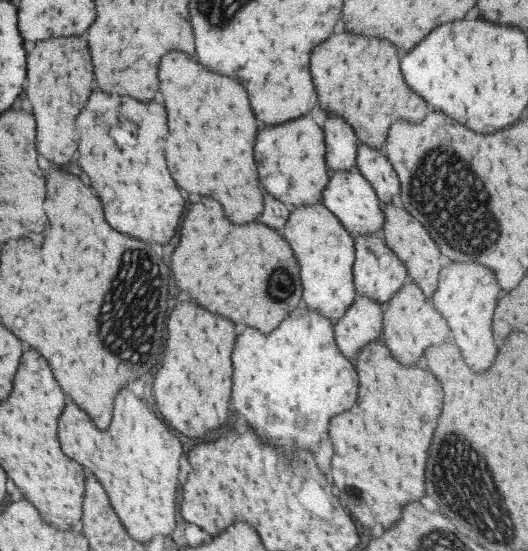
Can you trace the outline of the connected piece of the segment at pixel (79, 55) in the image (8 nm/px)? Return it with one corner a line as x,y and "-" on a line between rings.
50,38
38,42
28,56
28,78
24,94
32,104
32,114
38,126
36,146
38,152
56,164
66,164
78,148
80,134
74,126
76,116
88,102
92,92
92,62
84,38

